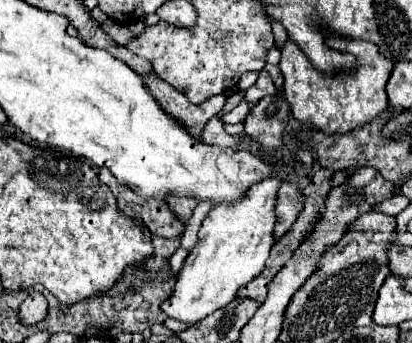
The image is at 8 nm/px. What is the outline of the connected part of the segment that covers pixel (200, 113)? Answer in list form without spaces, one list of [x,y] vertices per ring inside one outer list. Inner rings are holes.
[[[153,73],[151,77],[145,77],[143,81],[147,89],[151,91],[151,95],[157,99],[157,103],[161,105],[161,109],[167,115],[171,115],[175,121],[179,121],[183,129],[191,133],[195,139],[201,139],[205,123],[223,109],[225,99],[227,99],[227,95],[215,95],[201,105],[193,105],[183,93],[177,93],[175,87],[157,79],[157,75]]]

